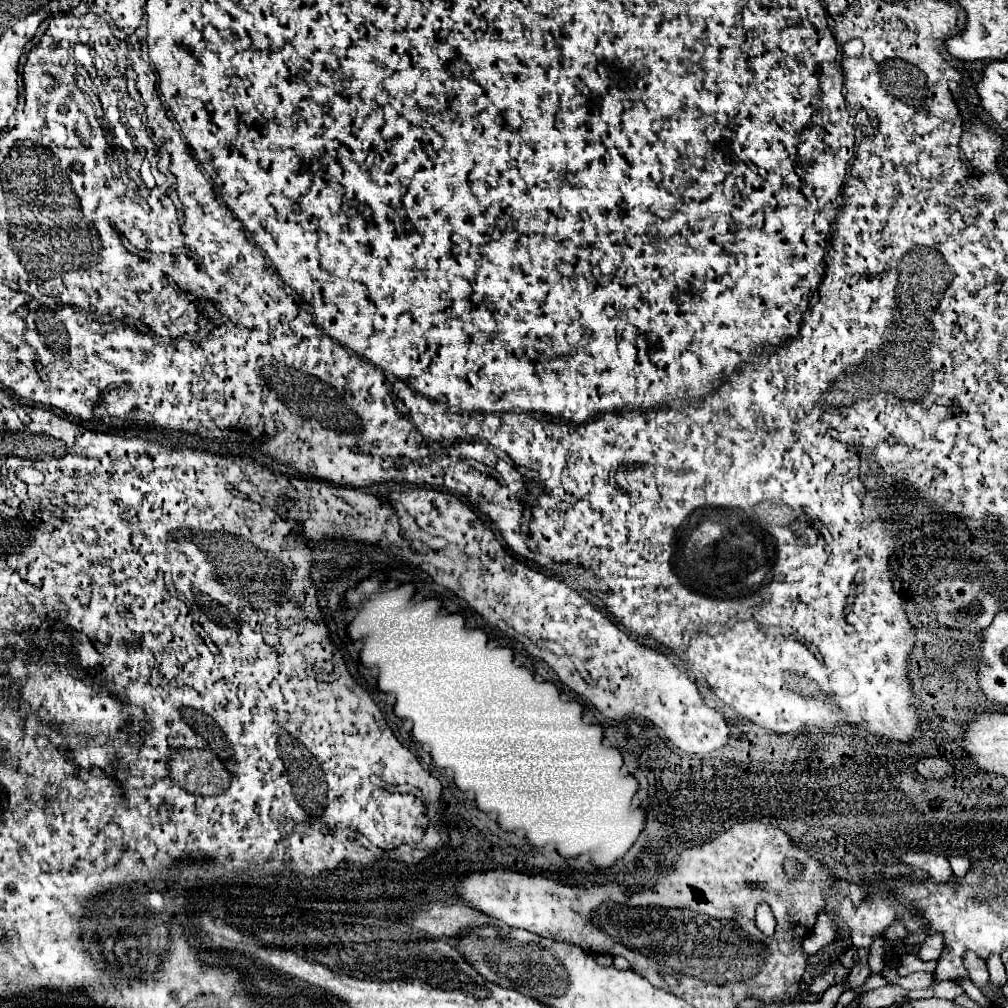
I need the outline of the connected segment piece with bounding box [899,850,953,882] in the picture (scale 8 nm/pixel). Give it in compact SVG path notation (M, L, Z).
M909 850L909 852L901 854L899 860L901 860L903 864L907 864L907 866L925 870L925 872L927 872L929 876L933 876L937 882L945 882L945 880L949 880L949 876L953 874L947 858L945 858L945 856L939 856L939 854Z

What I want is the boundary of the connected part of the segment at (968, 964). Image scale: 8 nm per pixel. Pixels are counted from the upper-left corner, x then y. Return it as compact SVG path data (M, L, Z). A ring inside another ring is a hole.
M967 952L965 954L965 968L969 970L969 976L975 984L979 984L981 988L987 984L989 980L989 972L987 972L987 966L981 958L977 958L973 952Z

